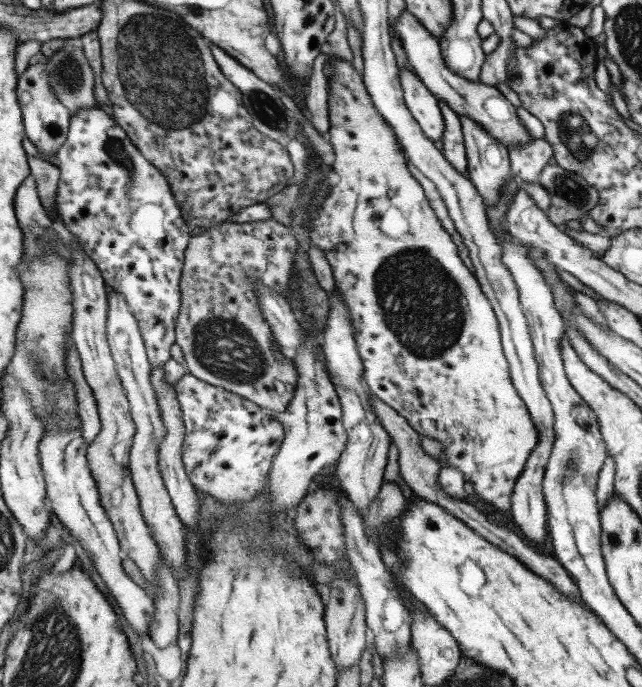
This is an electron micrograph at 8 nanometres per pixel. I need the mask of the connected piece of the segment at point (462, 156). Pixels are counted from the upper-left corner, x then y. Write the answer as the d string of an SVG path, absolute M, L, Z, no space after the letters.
M440 99L438 106L440 106L442 116L445 119L445 130L442 136L442 153L444 153L444 157L448 159L448 162L463 175L467 170L467 156L460 117L458 113L448 106L446 101Z

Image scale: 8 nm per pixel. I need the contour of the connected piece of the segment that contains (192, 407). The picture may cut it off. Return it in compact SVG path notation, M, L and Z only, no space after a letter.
M186 373L175 385L176 397L182 409L182 420L186 427L182 461L189 480L201 495L220 499L228 507L241 506L263 491L270 466L284 438L282 424L270 416L270 412L226 389L208 384L190 373Z

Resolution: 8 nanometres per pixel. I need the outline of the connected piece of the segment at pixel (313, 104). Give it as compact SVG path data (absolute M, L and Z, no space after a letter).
M321 53L313 64L308 83L309 91L305 93L306 109L312 115L314 128L326 141L330 140L330 122L328 110L328 79L323 68L329 60L338 60L334 56Z

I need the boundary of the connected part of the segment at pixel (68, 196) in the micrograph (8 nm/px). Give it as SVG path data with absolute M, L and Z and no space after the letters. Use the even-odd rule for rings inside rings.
M90 107L90 109L80 109L78 113L74 113L74 117L69 120L69 132L67 133L67 139L64 144L60 145L60 149L57 152L58 168L60 169L60 178L56 195L56 206L60 220L64 223L64 226L74 235L78 237L78 242L82 245L82 249L90 255L90 258L96 263L99 272L102 273L102 278L105 280L105 284L110 285L114 289L118 289L130 311L136 317L139 324L139 329L144 339L145 349L147 352L148 360L151 367L162 367L172 358L170 355L170 348L172 344L176 342L176 320L178 318L178 312L180 312L180 278L182 278L182 268L184 264L184 251L192 232L189 225L186 224L178 203L174 200L174 194L170 190L168 179L158 170L146 157L138 150L138 147L132 143L128 134L114 121L114 117L111 116L106 110L100 109L100 107ZM90 176L96 176L96 186L90 186Z

